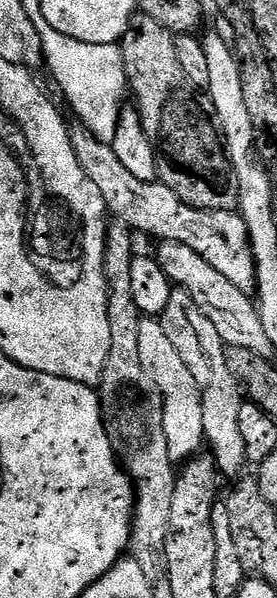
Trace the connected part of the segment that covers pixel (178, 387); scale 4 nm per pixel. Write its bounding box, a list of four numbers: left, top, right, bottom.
[137,320,205,459]

